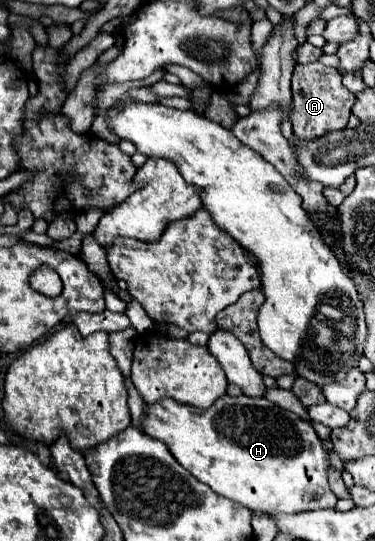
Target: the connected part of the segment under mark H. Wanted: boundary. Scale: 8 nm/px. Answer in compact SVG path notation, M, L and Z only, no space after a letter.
M224 394L208 410L162 398L146 404L140 426L150 438L162 440L200 482L254 512L294 514L336 506L326 476L328 460L318 434L310 422L266 398Z

